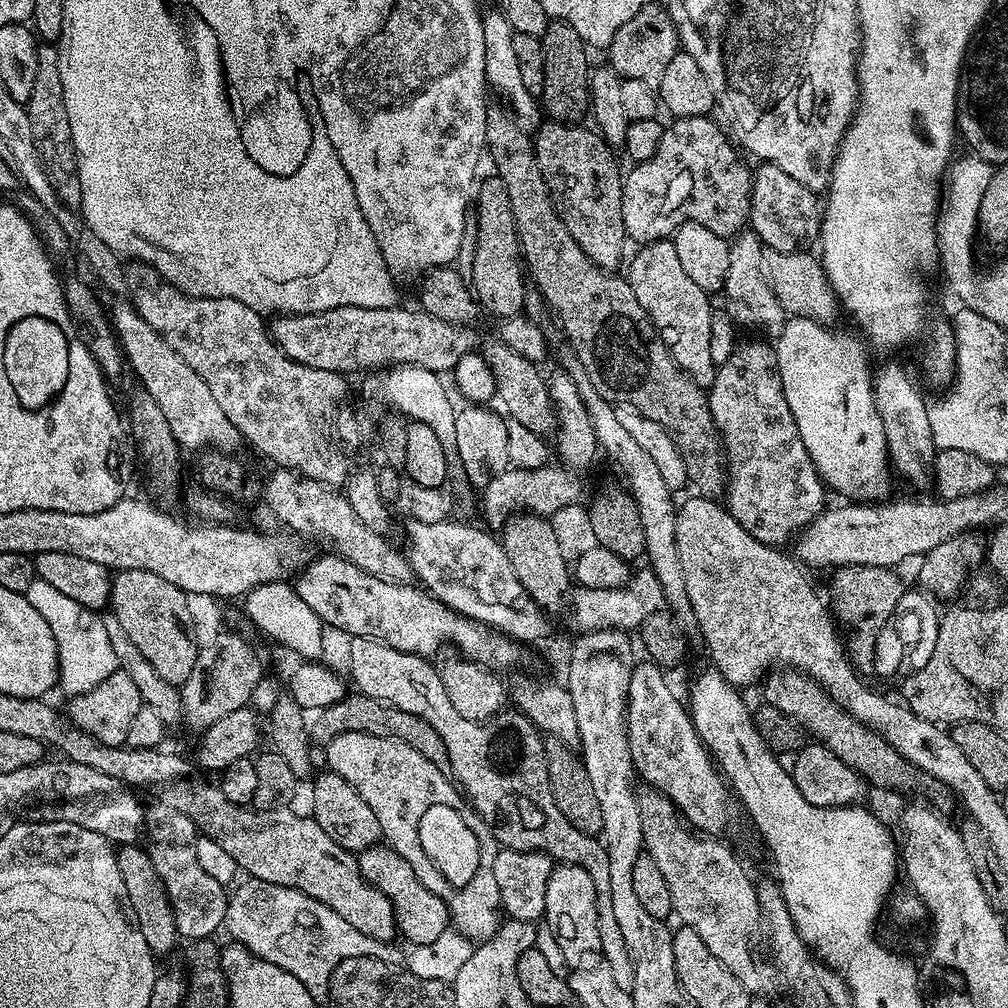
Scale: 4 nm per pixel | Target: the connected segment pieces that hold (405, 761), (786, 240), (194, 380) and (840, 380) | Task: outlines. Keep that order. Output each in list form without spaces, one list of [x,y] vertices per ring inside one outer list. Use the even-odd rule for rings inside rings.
[[[339,732],[333,740],[327,741],[327,767],[336,775],[341,776],[362,794],[362,802],[374,810],[374,818],[378,818],[380,835],[388,832],[388,826],[406,826],[404,830],[412,832],[412,828],[420,829],[420,808],[433,806],[452,806],[453,781],[443,776],[433,762],[428,761],[406,742],[393,737],[375,736],[369,732]],[[386,806],[396,806],[394,812],[384,812]]]
[[[764,162],[759,167],[752,174],[748,219],[751,231],[761,245],[773,252],[802,252],[815,245],[820,235],[822,219],[822,204],[817,193],[802,186],[802,182],[790,178],[790,174],[786,174],[786,170],[778,166]]]
[[[124,302],[114,305],[112,310],[110,308],[110,323],[123,357],[136,371],[143,391],[148,392],[150,398],[158,402],[162,414],[166,414],[166,422],[170,422],[170,430],[181,449],[204,450],[211,446],[221,452],[235,453],[235,448],[242,444],[242,437],[234,422],[222,414],[222,406],[218,406],[206,382],[202,382],[202,378],[198,378],[198,374],[194,374],[174,350],[170,350],[166,341],[137,314],[131,303]]]
[[[792,316],[785,319],[784,328],[775,337],[778,349],[778,370],[782,378],[782,390],[788,395],[790,414],[798,426],[798,434],[804,438],[806,450],[812,453],[812,461],[820,479],[832,488],[856,502],[872,502],[888,486],[888,442],[882,418],[876,409],[876,395],[872,389],[874,372],[868,369],[868,356],[864,348],[852,336],[835,332],[811,316]]]

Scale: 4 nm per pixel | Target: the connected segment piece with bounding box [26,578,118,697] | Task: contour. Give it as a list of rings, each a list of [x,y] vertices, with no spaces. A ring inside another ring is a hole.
[[[39,578],[30,582],[30,590],[26,595],[30,606],[34,606],[34,610],[46,618],[46,624],[54,634],[60,659],[58,684],[61,689],[64,687],[68,691],[69,697],[81,696],[84,692],[94,690],[98,682],[110,678],[110,674],[117,671],[114,646],[110,646],[103,619],[93,609],[74,602],[74,598],[68,598],[62,594],[62,590]]]

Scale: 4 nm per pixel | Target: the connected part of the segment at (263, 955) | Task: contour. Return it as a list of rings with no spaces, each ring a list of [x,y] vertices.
[[[251,878],[242,880],[231,889],[233,892],[228,896],[226,928],[259,960],[269,960],[274,966],[298,978],[311,996],[327,997],[328,979],[340,960],[359,956],[373,956],[375,960],[393,959],[388,949],[391,947],[366,934],[358,934],[358,930],[354,930],[346,918],[334,914],[330,906],[274,882]]]

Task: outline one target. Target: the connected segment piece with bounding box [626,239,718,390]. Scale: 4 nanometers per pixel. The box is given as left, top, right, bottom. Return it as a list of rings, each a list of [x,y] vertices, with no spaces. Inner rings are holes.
[[[671,239],[654,240],[639,250],[632,261],[627,261],[626,279],[634,290],[634,298],[638,298],[642,310],[652,319],[676,365],[700,388],[711,388],[718,365],[710,358],[710,318],[714,304],[708,301],[709,293],[687,276]]]

